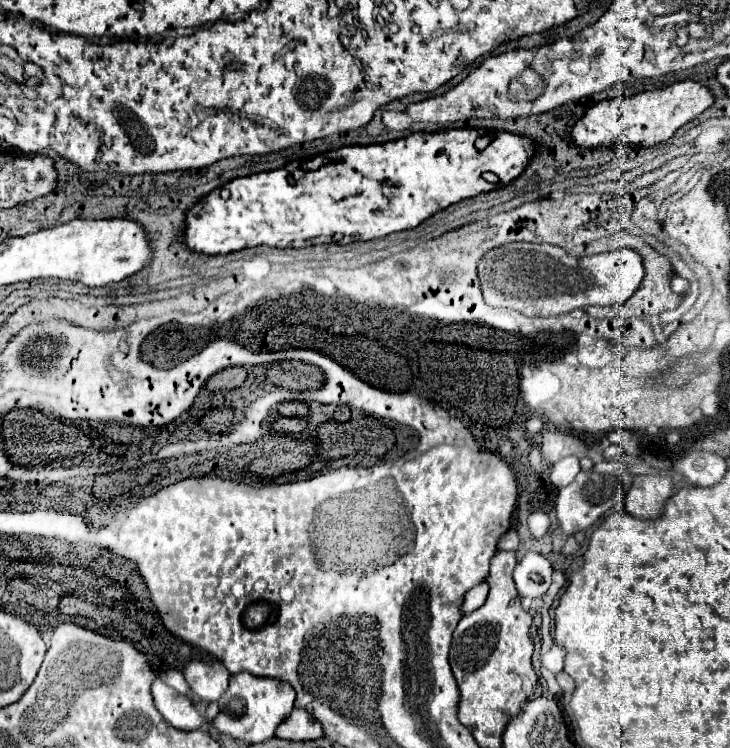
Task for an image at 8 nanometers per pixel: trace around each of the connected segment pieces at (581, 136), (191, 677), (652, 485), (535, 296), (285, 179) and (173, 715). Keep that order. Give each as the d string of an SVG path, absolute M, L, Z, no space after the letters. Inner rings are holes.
M684 80L662 90L642 92L632 98L614 98L602 100L590 106L584 116L572 126L570 142L580 148L608 148L614 144L628 144L628 146L654 146L658 142L668 140L680 126L694 120L706 108L710 108L714 96L708 88Z
M190 662L184 668L186 682L202 702L216 702L228 688L230 672L222 662Z
M638 474L632 478L632 488L626 494L626 510L636 518L656 518L662 512L664 500L672 494L672 480L660 474Z
M512 242L480 258L478 278L482 298L492 308L510 308L524 316L558 316L584 306L624 304L640 286L644 268L642 258L630 248L576 260L550 244Z
M448 130L438 134L410 134L406 138L370 144L370 146L346 146L324 156L330 160L314 172L302 172L300 162L290 162L272 172L260 172L244 178L234 178L228 184L212 190L202 200L198 200L188 212L186 222L180 232L180 242L192 252L216 256L232 254L242 248L266 244L274 248L304 248L314 244L344 244L352 240L372 240L382 238L392 232L416 228L420 222L436 214L438 210L448 208L464 198L472 198L482 192L490 192L498 186L508 184L522 174L528 160L532 158L534 146L508 132L498 132L494 140L478 152L474 142L482 134L478 130ZM482 172L492 172L498 176L498 182L486 182Z
M160 678L152 684L152 696L156 710L164 716L164 720L184 732L196 730L202 724L202 718L198 710L192 706L192 700L188 696L178 694L170 686L166 686Z

